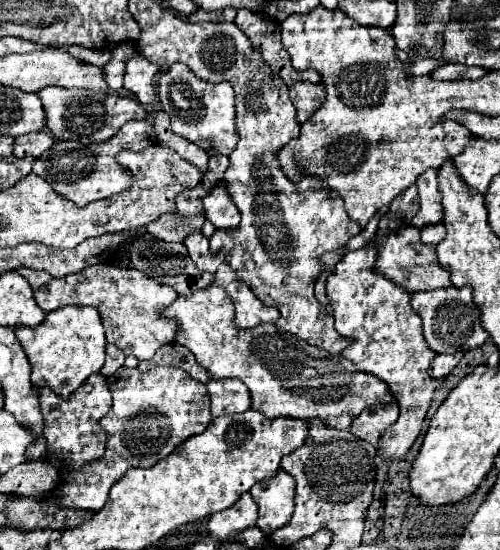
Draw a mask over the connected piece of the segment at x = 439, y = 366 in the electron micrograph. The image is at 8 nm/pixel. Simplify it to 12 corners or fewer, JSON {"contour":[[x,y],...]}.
{"contour":[[435,355],[429,369],[433,379],[447,377],[463,355]]}

